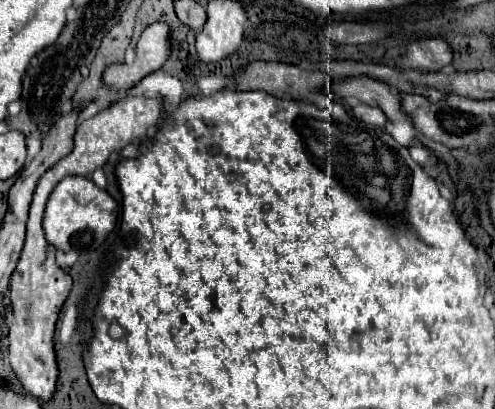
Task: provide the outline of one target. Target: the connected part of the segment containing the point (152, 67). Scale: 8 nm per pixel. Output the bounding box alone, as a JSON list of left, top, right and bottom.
[103,23,169,91]

